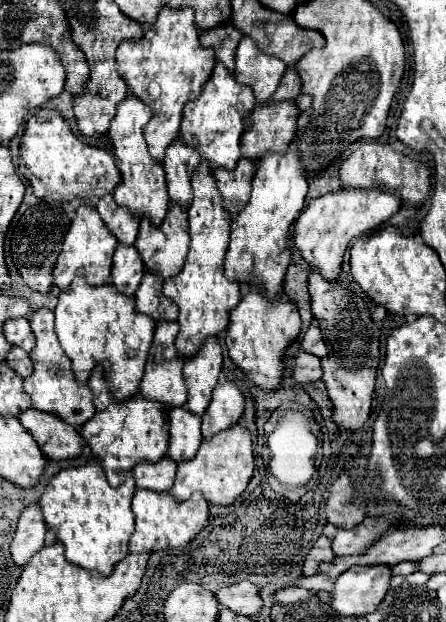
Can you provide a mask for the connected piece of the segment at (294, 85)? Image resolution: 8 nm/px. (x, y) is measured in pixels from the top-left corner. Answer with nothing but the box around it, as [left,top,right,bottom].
[272,67,300,101]

